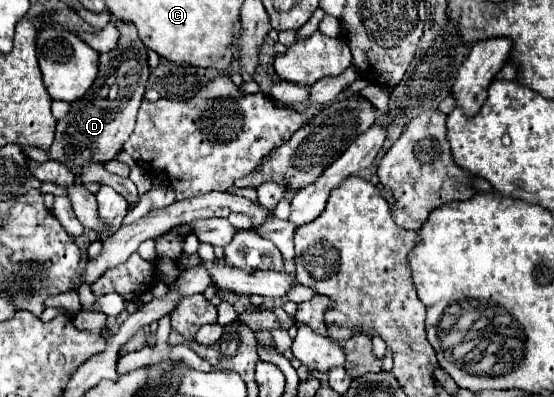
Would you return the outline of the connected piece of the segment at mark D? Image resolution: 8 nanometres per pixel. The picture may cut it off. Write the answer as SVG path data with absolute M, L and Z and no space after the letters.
M119 19L115 21L115 25L117 25L117 31L121 33L117 47L113 51L101 55L101 59L99 59L101 61L99 75L97 75L93 87L87 91L85 97L77 99L71 105L69 115L65 115L61 121L57 121L57 135L55 135L55 141L51 145L51 149L49 149L49 157L65 163L77 177L79 177L79 167L81 167L81 163L85 163L85 159L97 161L97 163L105 163L109 159L115 159L121 145L129 139L129 135L133 133L133 127L135 127L137 109L139 109L139 105L143 101L147 77L149 77L149 71L151 71L149 65L147 65L147 47L139 39L137 27L133 23L119 21Z

